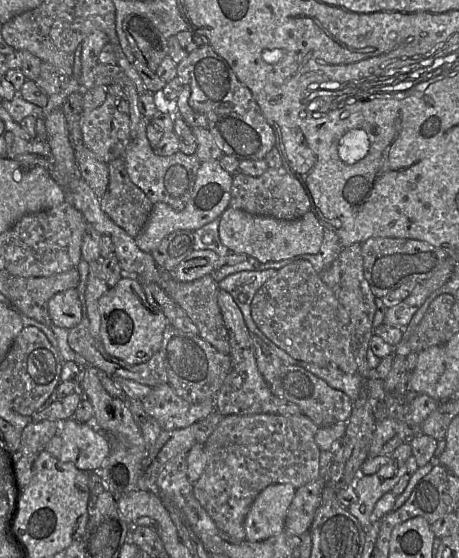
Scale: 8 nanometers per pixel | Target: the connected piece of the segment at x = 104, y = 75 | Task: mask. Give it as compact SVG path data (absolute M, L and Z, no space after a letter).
M98 63L88 73L81 73L76 79L84 89L92 89L95 87L106 88L115 84L122 87L130 104L130 130L131 139L133 139L137 134L137 128L142 119L142 114L138 107L139 93L124 70L117 64L108 65Z

